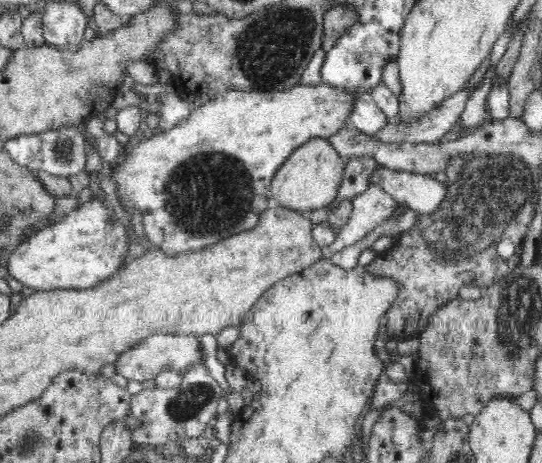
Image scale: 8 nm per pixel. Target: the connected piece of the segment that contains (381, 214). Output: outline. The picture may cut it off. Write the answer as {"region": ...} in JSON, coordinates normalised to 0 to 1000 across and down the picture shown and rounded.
{"region":[[[696,397],[681,404],[649,430],[649,456],[640,482],[622,497],[620,518],[600,536],[594,551],[601,562],[611,559],[616,546],[653,531],[662,516],[685,503],[699,482],[710,477],[727,460],[732,434]]]}

